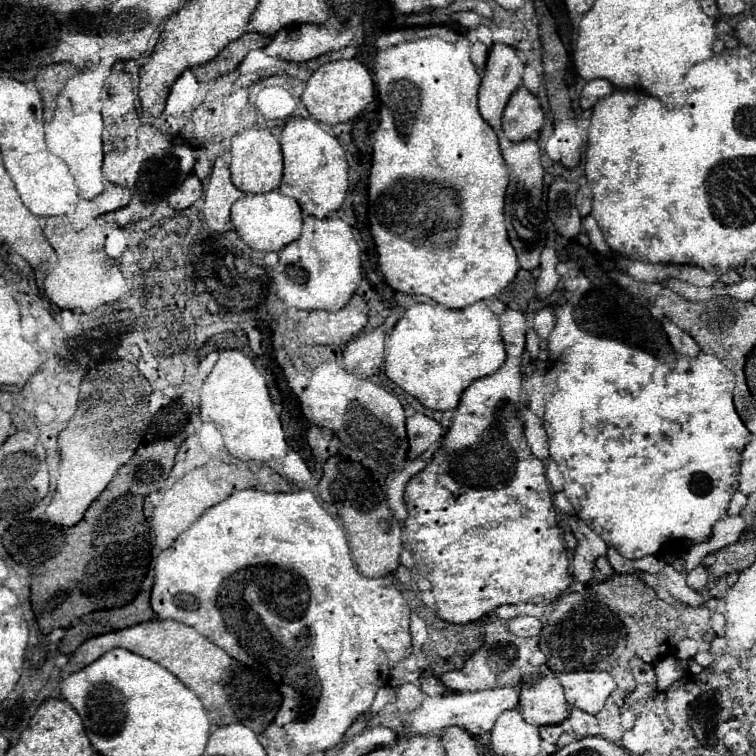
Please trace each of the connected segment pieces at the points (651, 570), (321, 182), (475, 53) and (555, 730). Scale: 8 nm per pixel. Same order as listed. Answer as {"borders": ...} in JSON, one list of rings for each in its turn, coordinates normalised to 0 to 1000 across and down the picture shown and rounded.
{"borders":[[[[852,735],[852,738],[841,741],[841,743],[836,743],[836,749],[847,751],[847,754],[852,754],[852,757],[857,757],[857,759],[873,759],[881,746],[878,746],[876,741],[870,741],[868,735]]],[[[392,153],[376,164],[370,193],[376,206],[370,254],[392,262],[405,283],[426,288],[442,280],[455,265],[460,241],[460,217],[447,185],[437,175],[426,172],[423,161],[413,153]]],[[[638,56],[624,58],[624,79],[630,87],[640,90],[640,85],[646,82],[646,71],[648,71],[648,63],[643,58],[638,58]]],[[[717,960],[714,963],[714,976],[725,984],[735,984],[743,968],[746,968],[746,960]]]]}

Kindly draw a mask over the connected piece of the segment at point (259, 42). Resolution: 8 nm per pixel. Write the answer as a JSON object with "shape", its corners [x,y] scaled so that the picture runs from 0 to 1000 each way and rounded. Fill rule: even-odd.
{"shape":[[[325,42],[320,45],[315,53],[299,58],[291,71],[286,71],[280,79],[270,82],[270,85],[257,85],[254,95],[259,95],[262,106],[278,106],[278,103],[288,103],[304,93],[317,90],[317,85],[323,82],[323,77],[328,74],[331,66],[336,63],[347,63],[357,58],[357,48],[344,45],[344,42]]]}

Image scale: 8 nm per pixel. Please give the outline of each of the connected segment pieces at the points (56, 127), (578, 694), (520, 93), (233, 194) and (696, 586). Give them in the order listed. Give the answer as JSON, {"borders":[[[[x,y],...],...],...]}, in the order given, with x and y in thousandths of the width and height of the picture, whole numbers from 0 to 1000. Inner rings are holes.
{"borders":[[[[87,127],[77,130],[74,138],[74,151],[71,156],[58,164],[58,190],[61,198],[66,198],[71,206],[82,209],[95,233],[101,235],[101,246],[108,262],[122,265],[135,254],[135,159],[132,151],[124,146],[111,146],[111,148],[95,148],[93,132]]],[[[738,889],[735,897],[749,913],[754,937],[783,947],[799,939],[802,926],[812,913],[810,894],[799,889]]],[[[683,119],[664,161],[664,175],[677,190],[685,190],[688,185],[701,185],[706,177],[712,177],[720,167],[720,148],[714,146],[709,130],[698,124],[696,119]]],[[[294,209],[286,212],[283,228],[278,233],[272,259],[270,259],[270,286],[280,304],[302,307],[307,302],[304,294],[304,272],[320,259],[320,254],[304,241],[302,220]]],[[[929,749],[913,754],[910,762],[907,762],[907,772],[910,772],[915,780],[929,780],[929,778],[934,775],[934,767],[937,767],[937,754],[931,754]]]]}

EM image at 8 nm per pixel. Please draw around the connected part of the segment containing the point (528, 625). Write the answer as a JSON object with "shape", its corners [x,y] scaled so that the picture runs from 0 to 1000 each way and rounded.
{"shape":[[[685,815],[675,823],[675,833],[683,839],[683,841],[701,841],[701,844],[709,844],[714,836],[717,836],[717,823],[712,817],[704,817],[704,815]]]}

